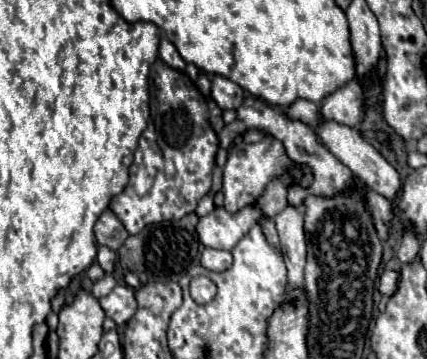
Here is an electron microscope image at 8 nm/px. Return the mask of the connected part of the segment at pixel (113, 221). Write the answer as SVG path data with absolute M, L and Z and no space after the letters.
M105 210L95 224L95 240L99 246L109 246L113 250L119 250L121 244L127 240L127 236L129 232L111 210Z

